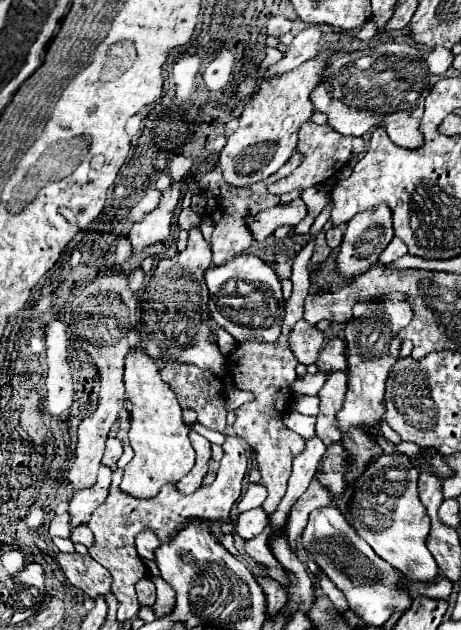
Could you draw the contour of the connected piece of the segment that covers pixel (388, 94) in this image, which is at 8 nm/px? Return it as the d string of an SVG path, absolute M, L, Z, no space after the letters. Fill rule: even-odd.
M379 44L375 48L335 56L331 62L311 92L311 104L315 110L327 114L327 124L335 132L343 136L363 136L373 126L383 126L397 146L411 150L423 146L419 124L425 96L431 90L431 74L421 50L413 46ZM331 62L335 62L339 70L331 70Z

